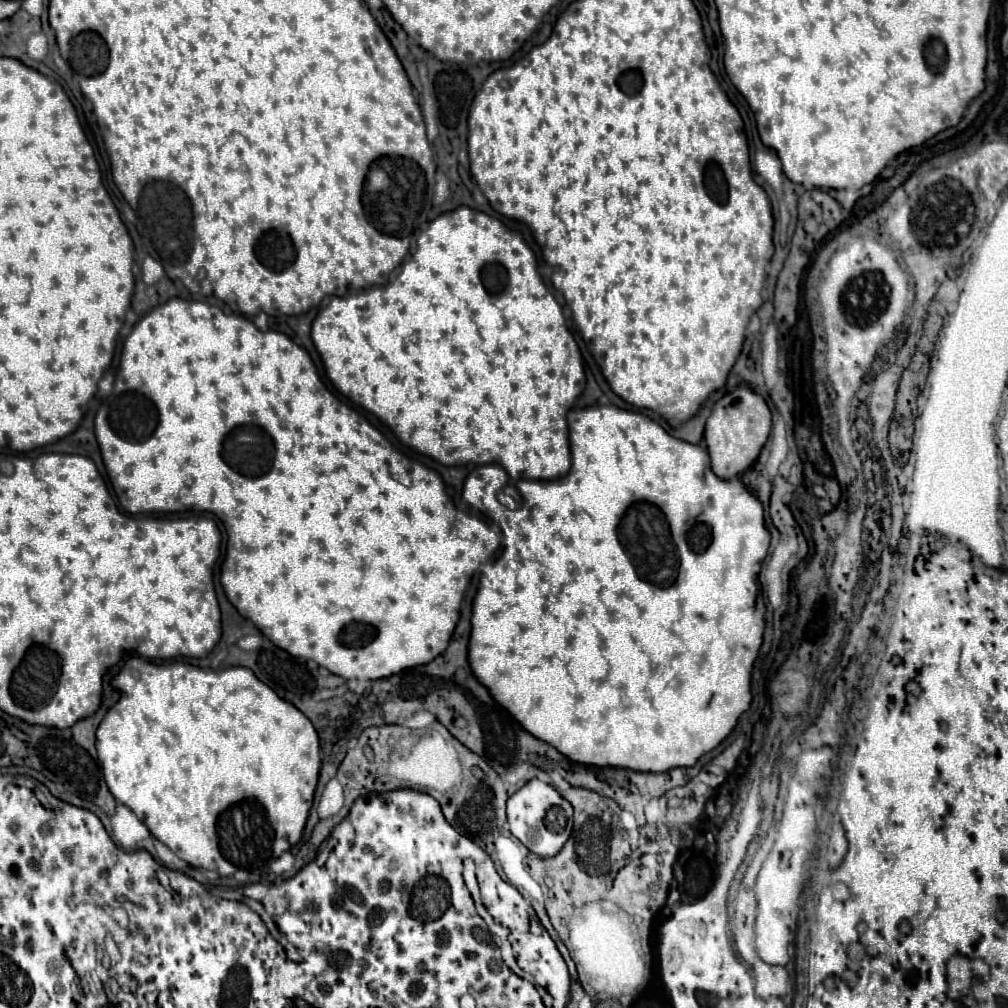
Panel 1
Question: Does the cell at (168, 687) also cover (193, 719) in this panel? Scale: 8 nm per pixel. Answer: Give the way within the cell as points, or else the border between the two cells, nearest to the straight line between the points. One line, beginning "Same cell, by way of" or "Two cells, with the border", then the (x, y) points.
Same cell, by way of (162, 717)

